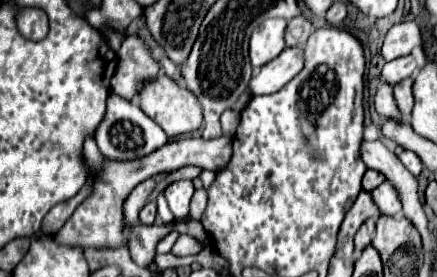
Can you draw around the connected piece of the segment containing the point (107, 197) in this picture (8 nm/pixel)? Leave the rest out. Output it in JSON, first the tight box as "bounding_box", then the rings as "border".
{"bounding_box":[56,137,232,247],"border":[[[220,137],[220,139],[170,139],[162,149],[136,159],[136,161],[104,161],[104,171],[96,177],[94,183],[94,193],[90,199],[86,199],[74,215],[66,221],[66,225],[58,231],[56,239],[66,245],[80,245],[80,247],[118,247],[126,243],[126,235],[122,233],[122,205],[128,193],[142,183],[144,179],[156,175],[156,173],[168,173],[174,169],[180,169],[184,165],[196,165],[202,169],[224,169],[232,157],[232,139],[230,137]]]}

